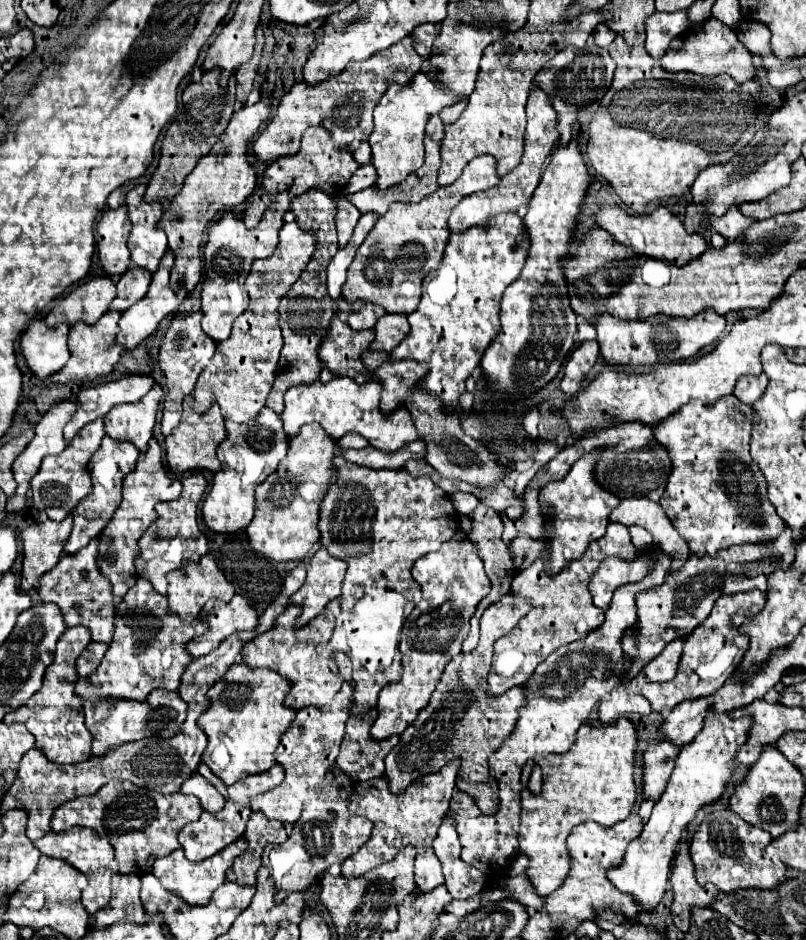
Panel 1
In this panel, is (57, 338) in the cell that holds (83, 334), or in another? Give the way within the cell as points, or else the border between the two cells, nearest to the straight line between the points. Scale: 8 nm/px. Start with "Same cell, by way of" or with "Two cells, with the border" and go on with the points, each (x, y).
Two cells, with the border (44, 381), (60, 371), (70, 360), (68, 345), (69, 327)

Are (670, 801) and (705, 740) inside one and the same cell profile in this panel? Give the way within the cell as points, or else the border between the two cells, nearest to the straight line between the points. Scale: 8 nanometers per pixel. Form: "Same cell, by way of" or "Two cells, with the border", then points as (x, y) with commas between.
Same cell, by way of (693, 774)

